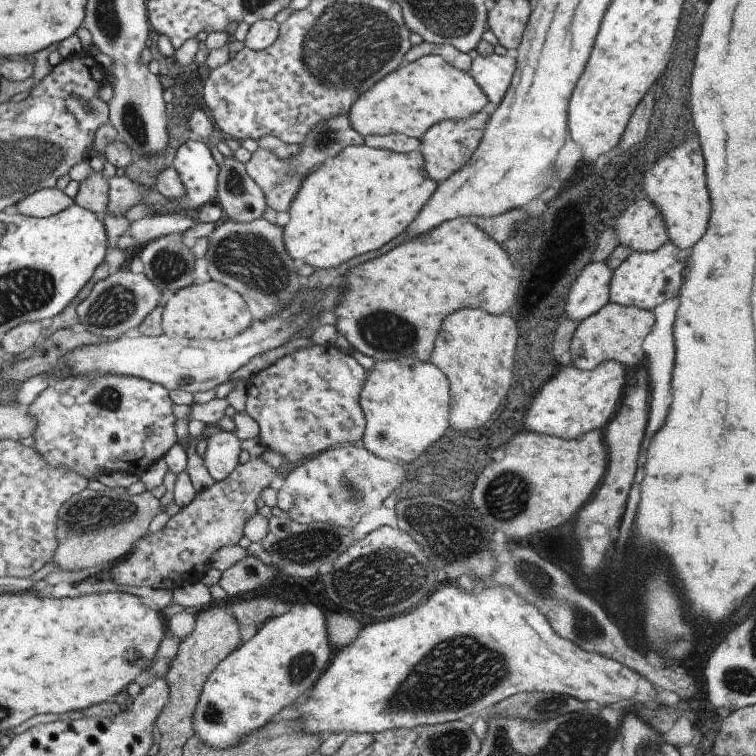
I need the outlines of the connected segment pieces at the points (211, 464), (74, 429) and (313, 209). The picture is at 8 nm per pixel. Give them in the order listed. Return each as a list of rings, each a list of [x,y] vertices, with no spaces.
[[[221,432],[209,438],[209,448],[203,458],[211,476],[217,482],[227,480],[241,466],[239,464],[241,450],[243,450],[241,438],[233,432]]]
[[[107,374],[105,378],[85,380],[79,376],[71,376],[67,380],[57,380],[57,384],[43,390],[37,400],[27,406],[29,414],[37,420],[35,450],[49,460],[53,470],[67,468],[71,472],[79,472],[87,480],[95,480],[99,474],[113,474],[113,472],[133,472],[143,474],[155,462],[163,460],[173,446],[179,444],[177,434],[177,414],[175,414],[175,400],[171,390],[163,384],[145,380],[145,378],[129,378],[129,376],[113,376]]]
[[[347,146],[337,158],[325,162],[325,166],[317,168],[301,186],[293,208],[289,210],[291,220],[285,226],[285,244],[287,250],[299,264],[309,264],[313,268],[337,268],[343,262],[375,252],[395,236],[405,232],[409,224],[419,216],[421,208],[427,204],[429,196],[437,190],[437,182],[431,180],[423,168],[423,154],[409,152],[397,154],[389,150],[375,150],[367,146]]]

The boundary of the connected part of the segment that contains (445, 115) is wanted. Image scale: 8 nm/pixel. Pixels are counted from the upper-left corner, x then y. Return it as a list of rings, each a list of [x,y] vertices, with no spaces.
[[[425,56],[417,62],[401,64],[395,72],[387,74],[381,78],[381,82],[361,94],[351,110],[351,122],[359,136],[405,134],[409,138],[421,140],[433,124],[443,120],[457,122],[469,118],[481,112],[487,102],[487,96],[469,72],[453,68],[441,56]]]

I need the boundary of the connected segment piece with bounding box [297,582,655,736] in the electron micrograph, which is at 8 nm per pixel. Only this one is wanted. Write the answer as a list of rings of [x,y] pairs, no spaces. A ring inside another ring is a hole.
[[[443,582],[437,592],[433,592],[425,602],[421,602],[421,606],[417,606],[417,610],[411,610],[409,614],[401,614],[401,618],[389,618],[385,622],[371,622],[367,626],[363,626],[357,634],[357,640],[353,640],[349,646],[345,646],[343,650],[337,652],[337,656],[333,658],[333,666],[329,666],[329,670],[325,670],[325,676],[321,678],[321,682],[317,682],[317,686],[313,688],[311,696],[307,698],[307,702],[299,704],[297,710],[301,712],[301,724],[305,726],[305,734],[309,736],[329,736],[331,732],[339,734],[345,732],[347,736],[351,734],[381,734],[381,732],[391,732],[391,730],[401,730],[401,728],[417,728],[417,726],[435,726],[435,724],[447,724],[447,722],[461,722],[465,720],[467,714],[485,714],[485,710],[489,706],[495,706],[515,694],[523,694],[523,692],[551,692],[551,694],[565,694],[571,698],[577,698],[581,702],[597,702],[601,706],[611,706],[613,702],[647,702],[655,696],[653,688],[649,682],[645,682],[641,676],[637,676],[633,670],[629,670],[627,666],[609,660],[601,654],[591,654],[581,650],[577,644],[557,636],[553,632],[553,628],[549,626],[549,622],[545,620],[545,616],[531,604],[523,602],[511,588],[477,588],[469,594],[457,590],[457,584],[447,584]]]

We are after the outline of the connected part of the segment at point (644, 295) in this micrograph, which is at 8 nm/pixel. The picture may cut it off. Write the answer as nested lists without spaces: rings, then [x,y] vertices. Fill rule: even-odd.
[[[667,242],[655,252],[631,252],[631,256],[613,270],[609,284],[609,304],[635,306],[653,312],[653,308],[661,306],[667,300],[673,300],[677,288],[681,286],[681,272],[685,270],[685,264],[689,260],[687,256],[681,256],[679,250],[681,248],[677,248],[673,242]]]

